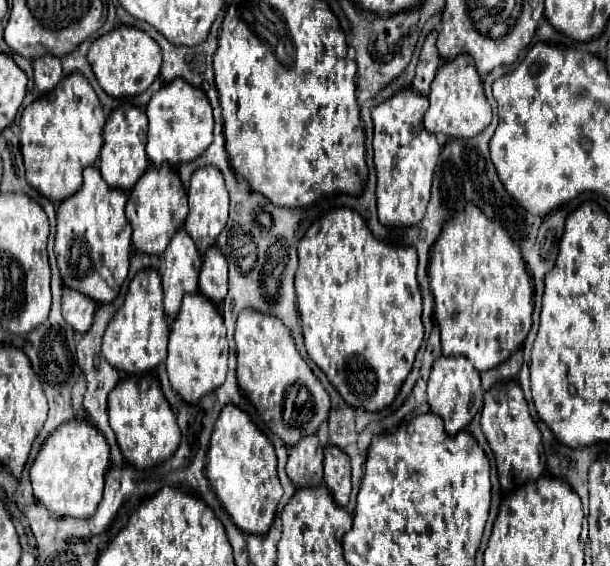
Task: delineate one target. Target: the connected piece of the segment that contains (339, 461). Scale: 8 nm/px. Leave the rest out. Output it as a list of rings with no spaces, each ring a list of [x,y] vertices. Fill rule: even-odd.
[[[336,445],[324,447],[324,483],[338,501],[338,505],[346,507],[350,499],[350,459]]]

